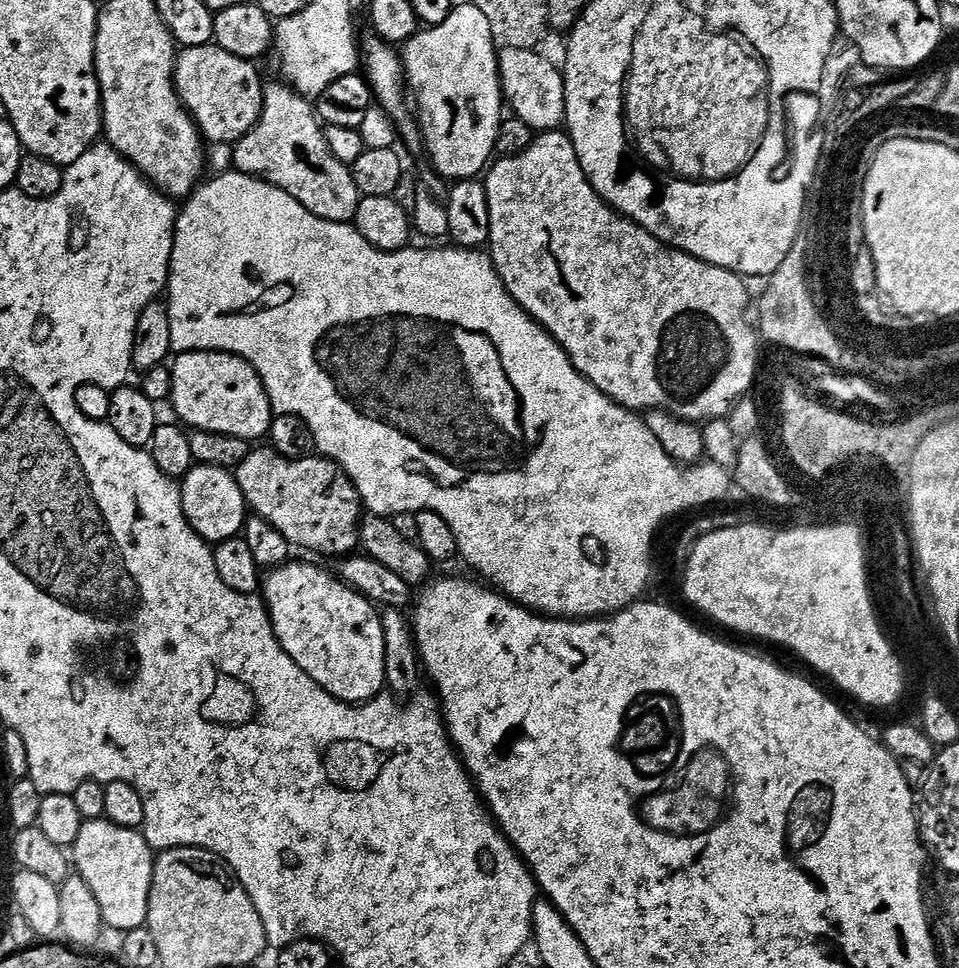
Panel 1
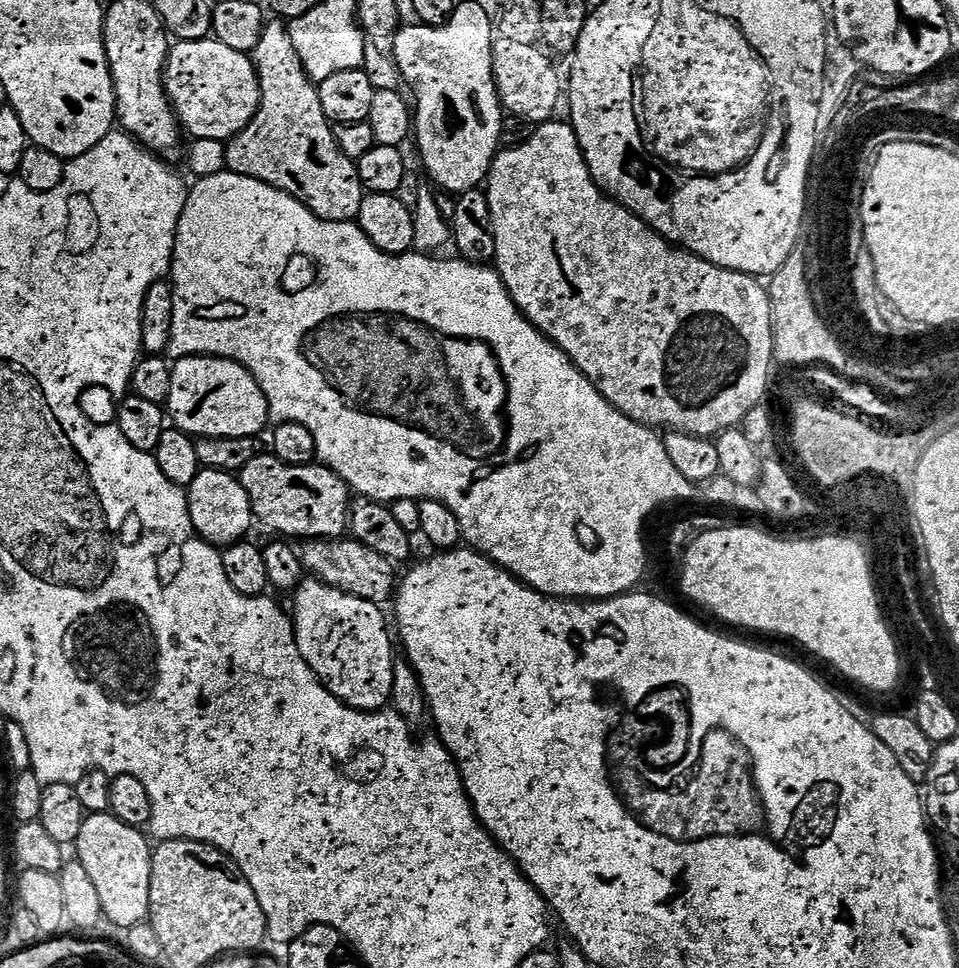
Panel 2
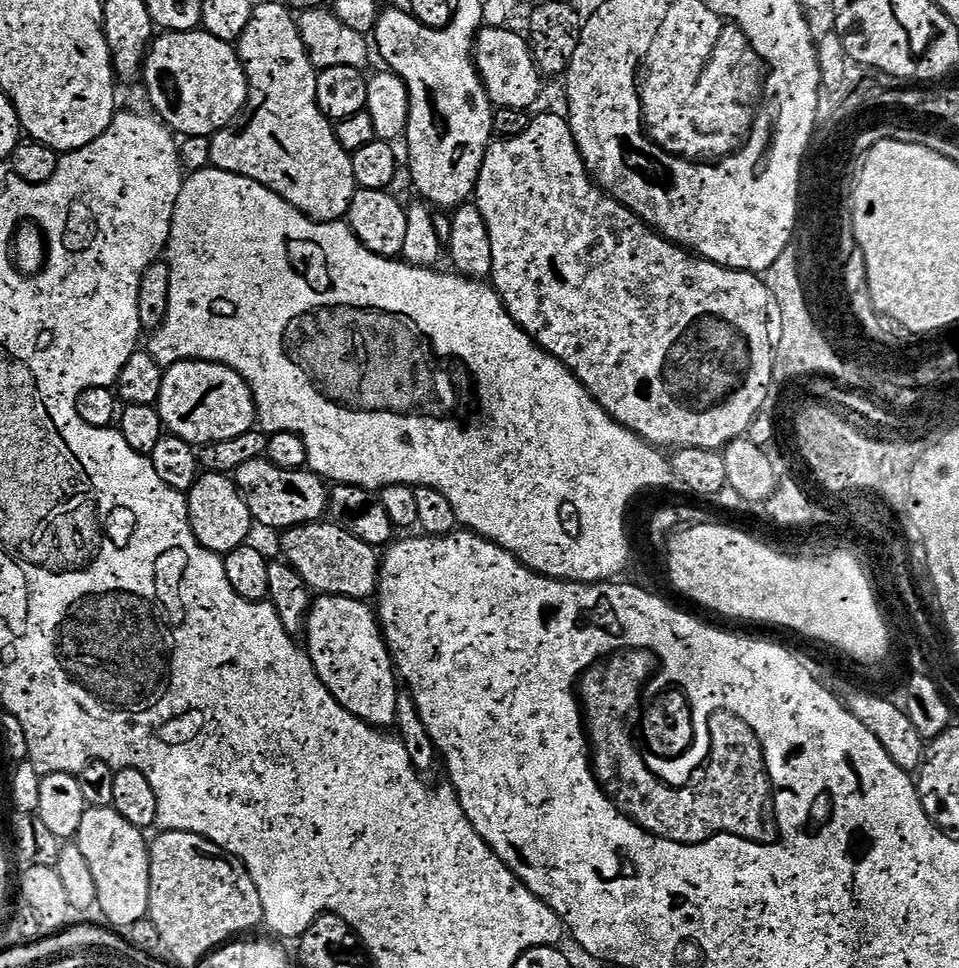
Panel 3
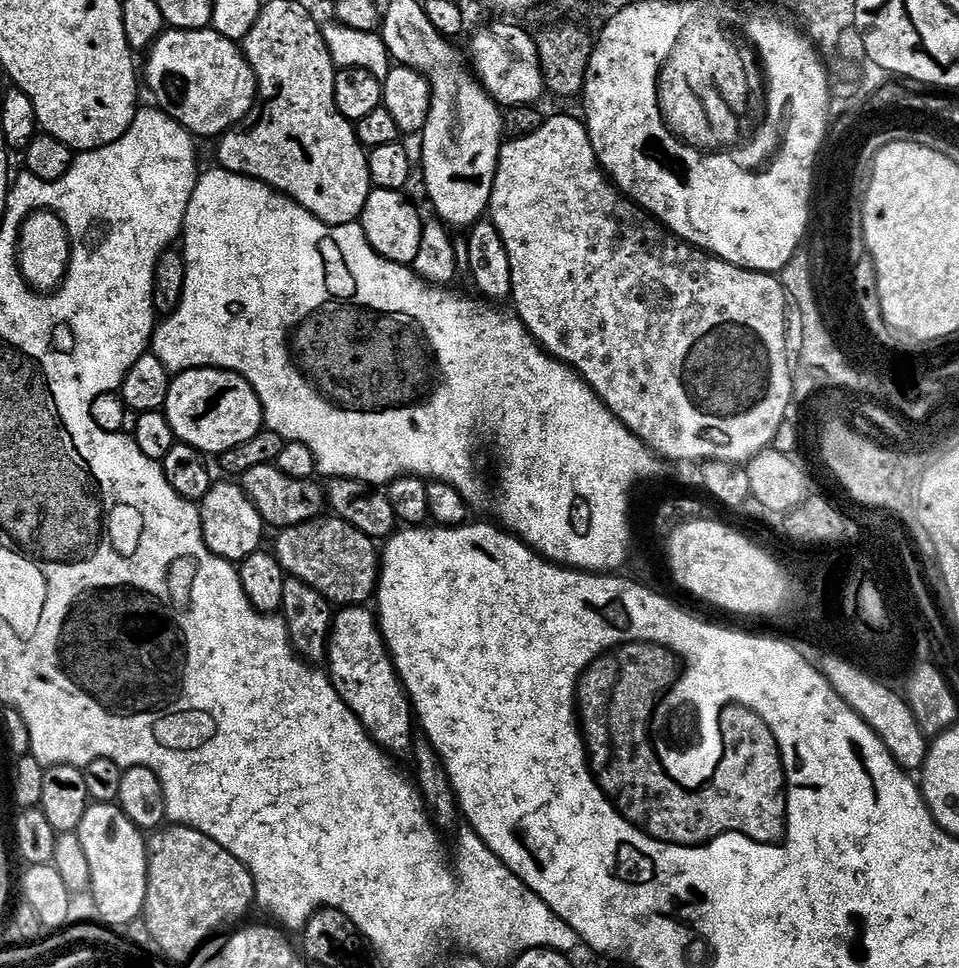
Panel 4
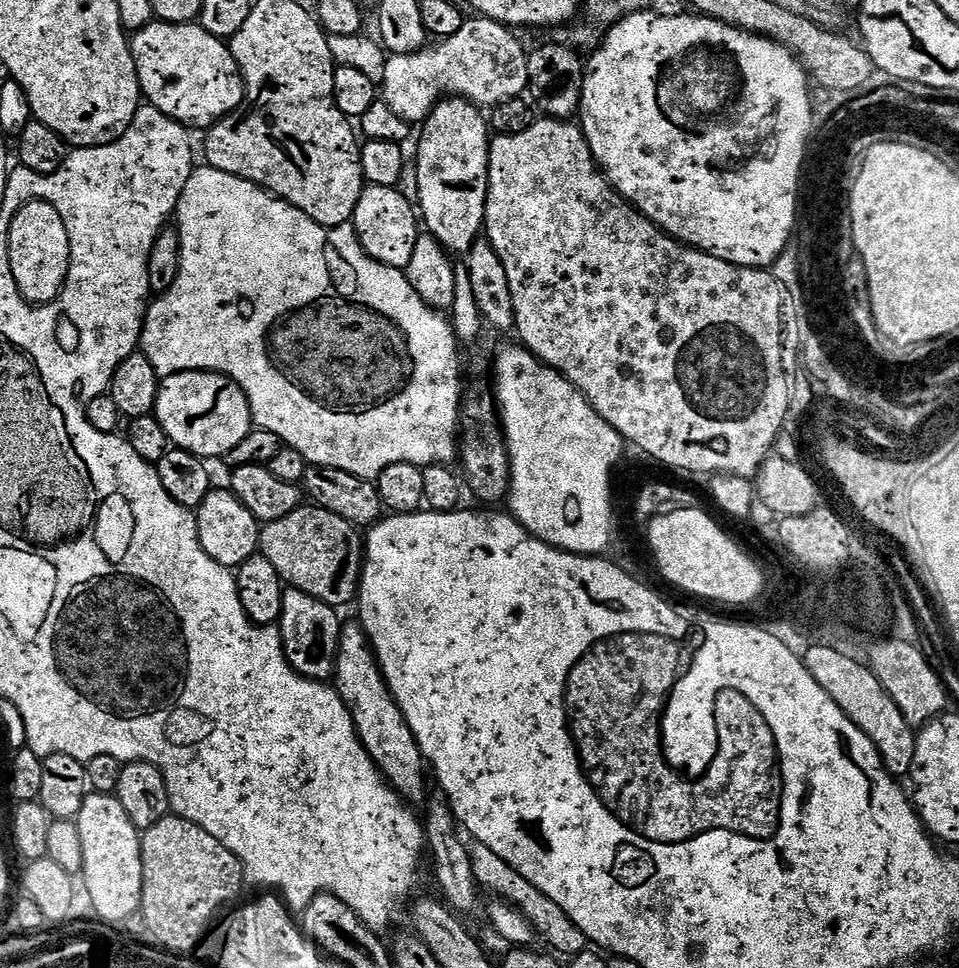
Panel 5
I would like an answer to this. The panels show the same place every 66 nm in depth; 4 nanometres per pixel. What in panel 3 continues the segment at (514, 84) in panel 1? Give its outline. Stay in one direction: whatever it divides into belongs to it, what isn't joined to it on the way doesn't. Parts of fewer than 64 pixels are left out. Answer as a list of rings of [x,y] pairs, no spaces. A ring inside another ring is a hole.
[[[481,28],[476,34],[474,59],[476,69],[480,72],[480,81],[484,83],[486,94],[496,108],[509,108],[519,112],[532,110],[545,81],[536,65],[533,49],[521,33],[512,32],[509,28]]]

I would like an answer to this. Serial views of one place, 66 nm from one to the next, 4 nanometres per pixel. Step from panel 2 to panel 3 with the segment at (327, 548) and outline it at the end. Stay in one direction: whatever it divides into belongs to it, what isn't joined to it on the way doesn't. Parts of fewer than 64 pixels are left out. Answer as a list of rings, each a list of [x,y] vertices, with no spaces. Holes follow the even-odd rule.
[[[317,522],[315,524],[299,524],[293,528],[283,529],[280,548],[284,551],[283,559],[301,576],[305,585],[313,593],[322,596],[345,596],[351,600],[371,601],[377,595],[380,586],[380,565],[382,556],[371,544],[362,542],[362,538],[354,538],[335,522]]]

